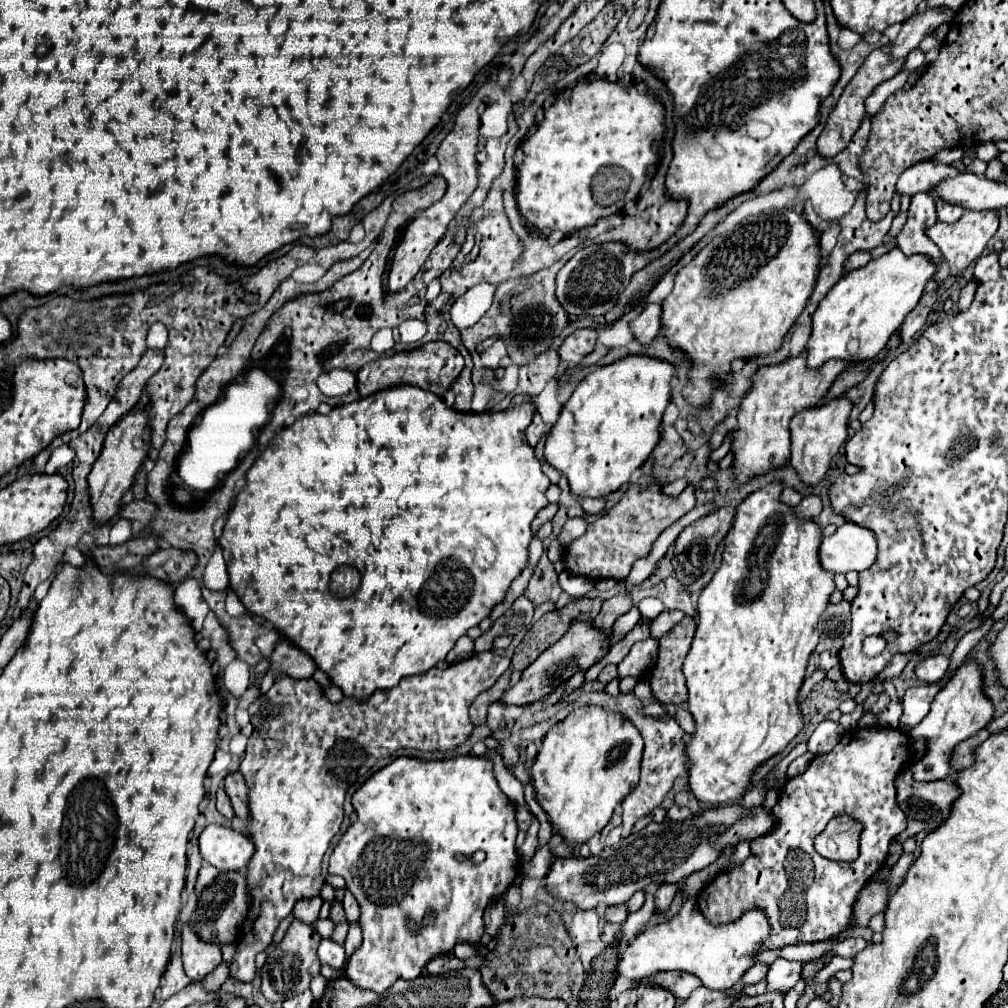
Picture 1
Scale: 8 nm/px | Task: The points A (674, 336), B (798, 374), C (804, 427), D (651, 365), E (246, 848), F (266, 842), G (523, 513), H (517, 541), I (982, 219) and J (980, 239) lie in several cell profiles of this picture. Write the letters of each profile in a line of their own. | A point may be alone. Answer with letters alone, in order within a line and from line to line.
A
B
C
D
E
F
G H
I J

